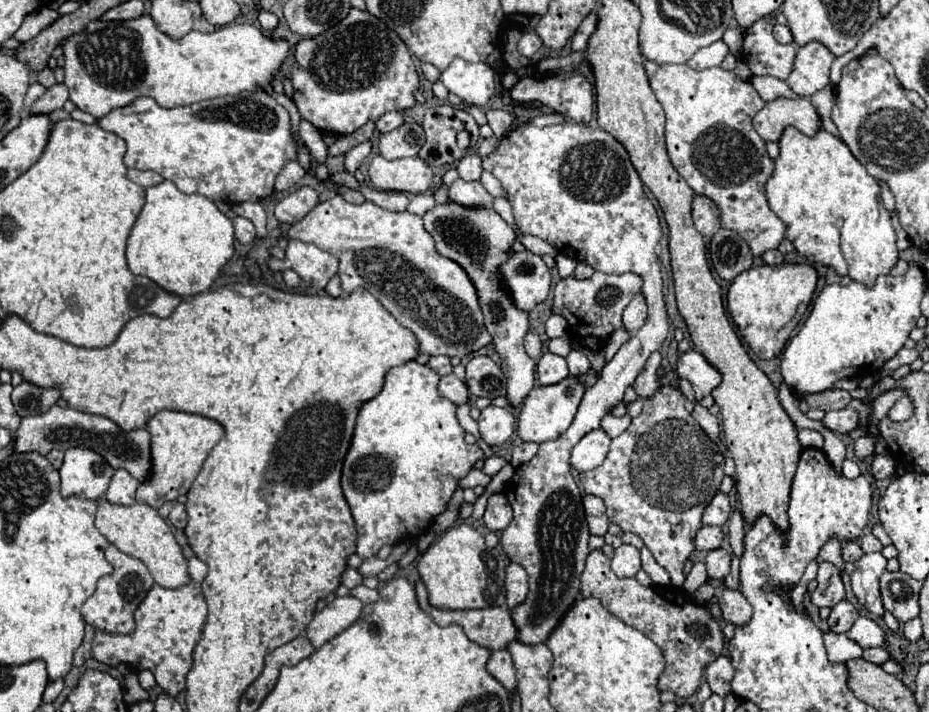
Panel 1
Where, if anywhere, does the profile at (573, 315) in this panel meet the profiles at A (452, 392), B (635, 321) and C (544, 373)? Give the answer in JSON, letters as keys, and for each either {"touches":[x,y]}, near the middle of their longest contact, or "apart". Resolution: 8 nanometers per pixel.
{"A":"apart","B":{"touches":[625,307]},"C":"apart"}

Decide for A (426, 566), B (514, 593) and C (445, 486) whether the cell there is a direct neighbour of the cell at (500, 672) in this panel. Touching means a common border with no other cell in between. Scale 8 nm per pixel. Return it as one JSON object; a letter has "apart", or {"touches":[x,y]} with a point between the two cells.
{"A":"apart","B":"apart","C":"apart"}

